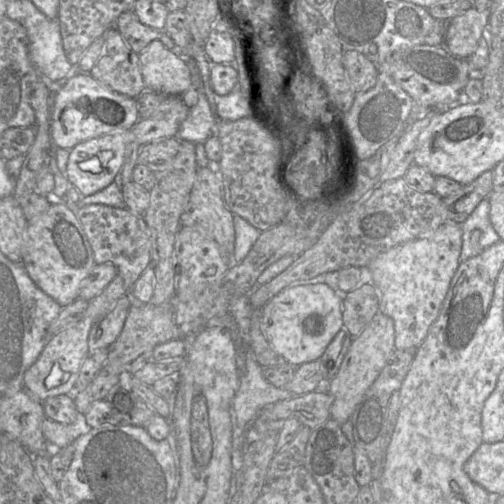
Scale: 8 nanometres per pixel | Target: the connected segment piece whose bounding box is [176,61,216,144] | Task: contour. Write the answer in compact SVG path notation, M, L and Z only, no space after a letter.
M187 61L187 64L191 72L191 83L198 93L198 102L190 108L176 137L193 144L203 144L211 135L216 134L216 116L208 102L197 66L192 61Z

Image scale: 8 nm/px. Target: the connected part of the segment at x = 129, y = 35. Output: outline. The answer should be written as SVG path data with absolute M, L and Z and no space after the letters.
M133 11L121 13L114 27L121 34L128 46L137 54L150 42L158 40L167 49L176 55L182 56L179 48L164 30L156 30L141 23Z

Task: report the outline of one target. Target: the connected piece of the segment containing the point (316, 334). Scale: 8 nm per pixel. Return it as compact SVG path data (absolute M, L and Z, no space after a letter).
M327 284L290 285L280 291L259 310L261 330L272 349L292 366L318 360L327 346L343 329L342 294L335 292Z

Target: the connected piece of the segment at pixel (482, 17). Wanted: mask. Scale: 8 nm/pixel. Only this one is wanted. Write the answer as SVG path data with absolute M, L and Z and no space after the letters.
M474 7L448 21L443 46L460 59L470 59L486 32L490 11L477 11Z

